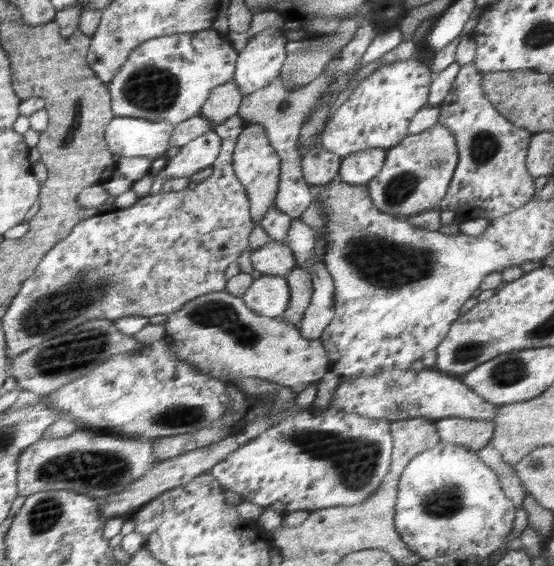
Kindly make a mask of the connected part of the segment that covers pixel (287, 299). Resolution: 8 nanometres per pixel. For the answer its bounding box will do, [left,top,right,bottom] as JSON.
[241,275,291,318]

